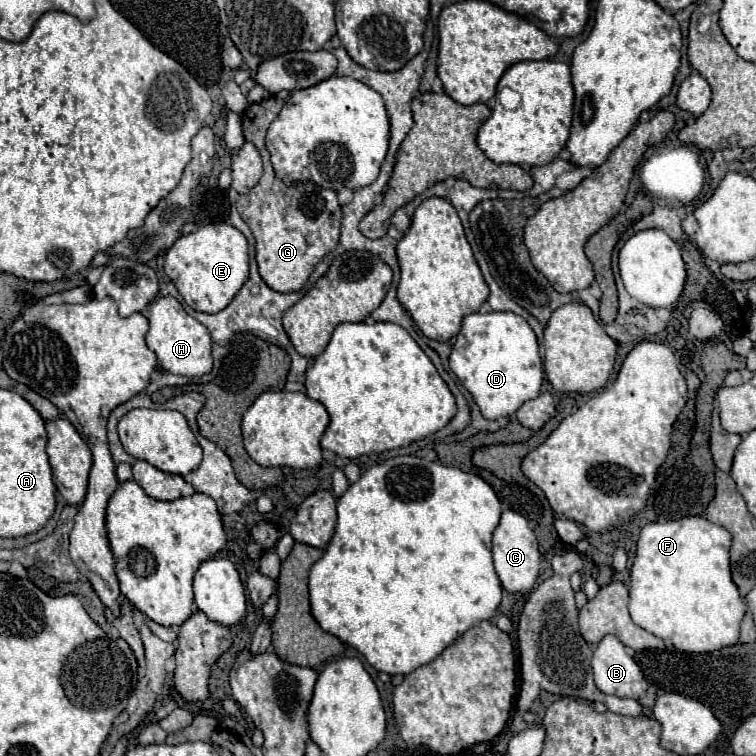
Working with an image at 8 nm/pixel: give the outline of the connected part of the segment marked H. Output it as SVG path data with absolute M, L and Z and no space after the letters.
M159 296L149 304L149 332L147 346L157 354L159 364L171 372L181 376L203 376L213 368L211 358L211 338L209 330L191 318L183 306L173 296Z

